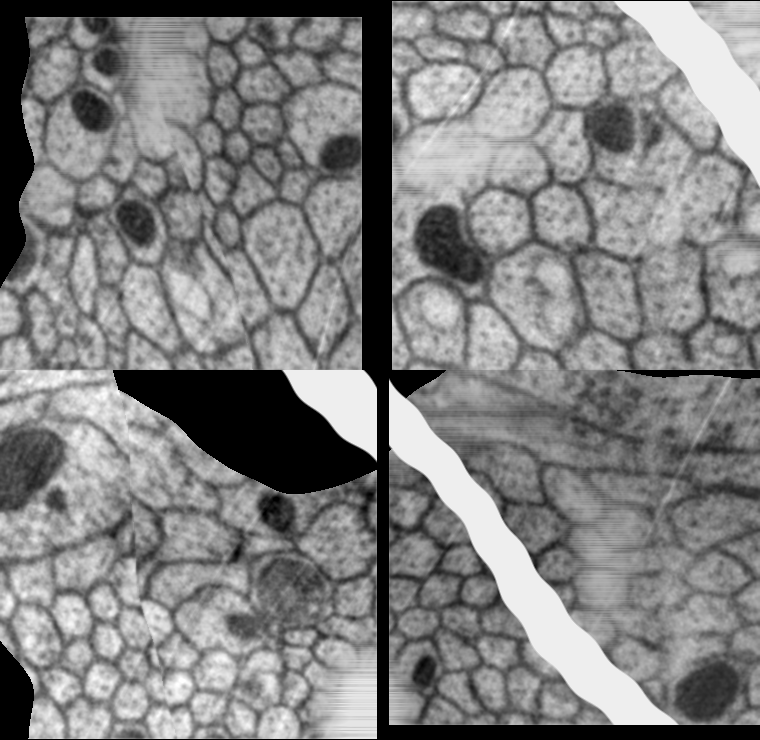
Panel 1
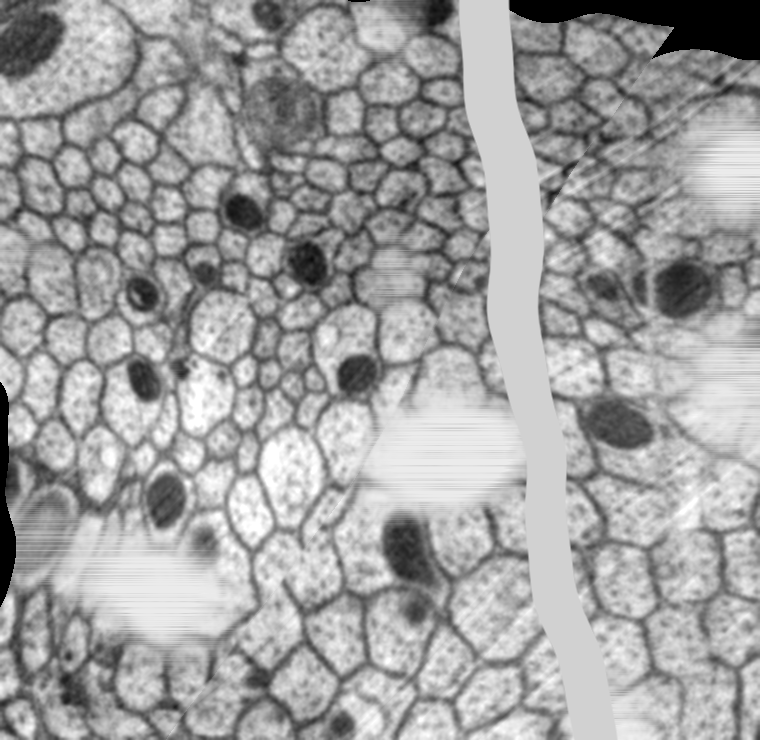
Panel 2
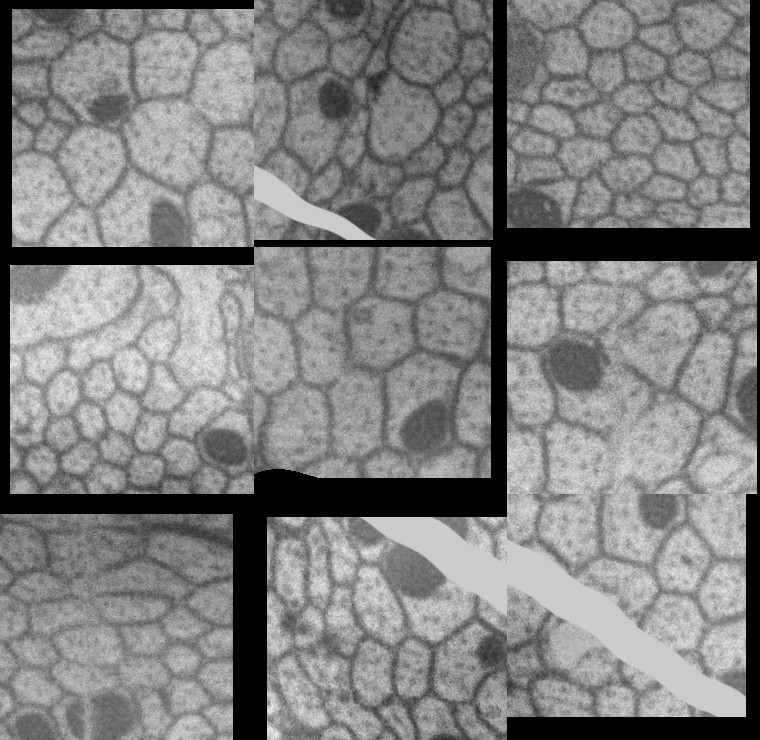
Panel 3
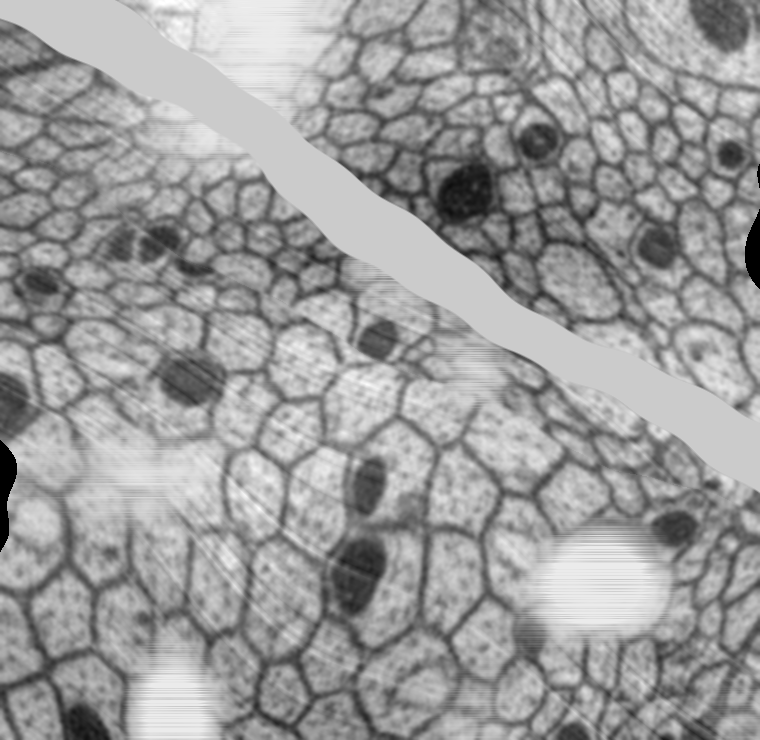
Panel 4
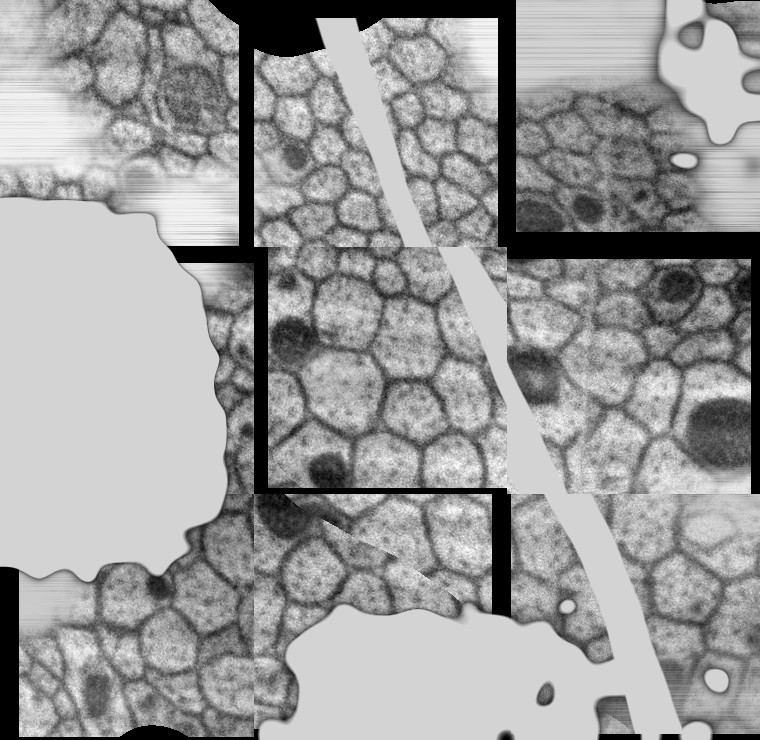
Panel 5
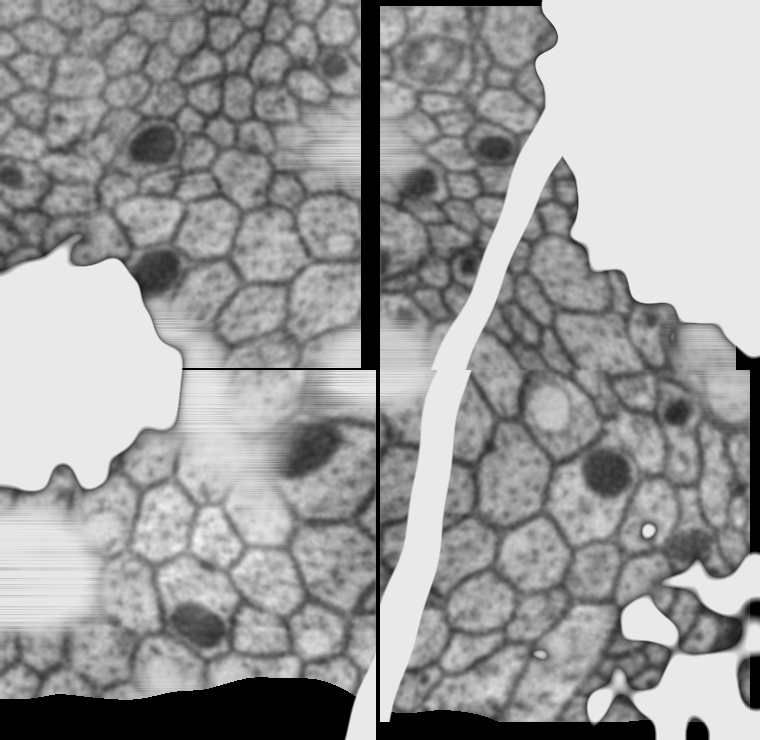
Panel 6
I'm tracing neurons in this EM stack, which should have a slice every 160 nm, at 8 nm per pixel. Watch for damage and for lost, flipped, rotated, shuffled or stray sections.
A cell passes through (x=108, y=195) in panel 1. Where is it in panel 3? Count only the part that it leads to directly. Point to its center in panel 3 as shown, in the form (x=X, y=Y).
(x=320, y=188)

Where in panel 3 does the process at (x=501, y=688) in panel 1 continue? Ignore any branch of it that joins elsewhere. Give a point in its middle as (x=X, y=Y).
(x=709, y=152)

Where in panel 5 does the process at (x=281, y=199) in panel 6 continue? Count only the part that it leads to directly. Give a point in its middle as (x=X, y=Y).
(x=386, y=276)

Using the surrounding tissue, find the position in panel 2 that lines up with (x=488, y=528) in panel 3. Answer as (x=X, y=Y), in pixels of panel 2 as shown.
(x=245, y=547)

